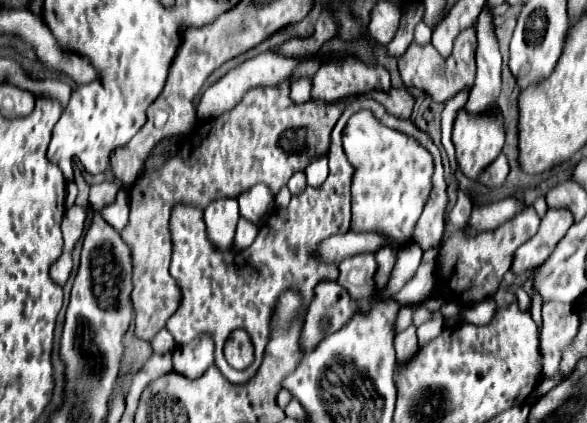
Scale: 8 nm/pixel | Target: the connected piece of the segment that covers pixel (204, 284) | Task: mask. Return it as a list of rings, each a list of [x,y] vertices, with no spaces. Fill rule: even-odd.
[[[358,101],[346,107],[332,131],[332,145],[328,151],[330,175],[324,185],[320,185],[318,189],[306,187],[304,193],[294,195],[286,209],[278,209],[265,221],[264,227],[260,227],[260,233],[250,249],[238,251],[239,254],[234,246],[230,247],[230,251],[214,249],[206,239],[202,209],[176,205],[172,211],[172,277],[180,287],[182,299],[176,313],[168,319],[168,331],[178,345],[190,343],[198,333],[212,333],[216,341],[216,367],[230,383],[246,383],[256,375],[270,335],[270,317],[274,313],[278,295],[284,289],[298,289],[304,295],[306,303],[310,303],[312,289],[318,281],[334,281],[338,277],[338,267],[322,263],[316,249],[322,239],[334,233],[346,233],[350,229],[350,177],[354,168],[340,145],[340,137],[344,125],[348,123],[348,117],[354,111],[358,111]],[[234,329],[246,329],[256,349],[254,363],[244,371],[232,369],[222,353],[224,341]]]

